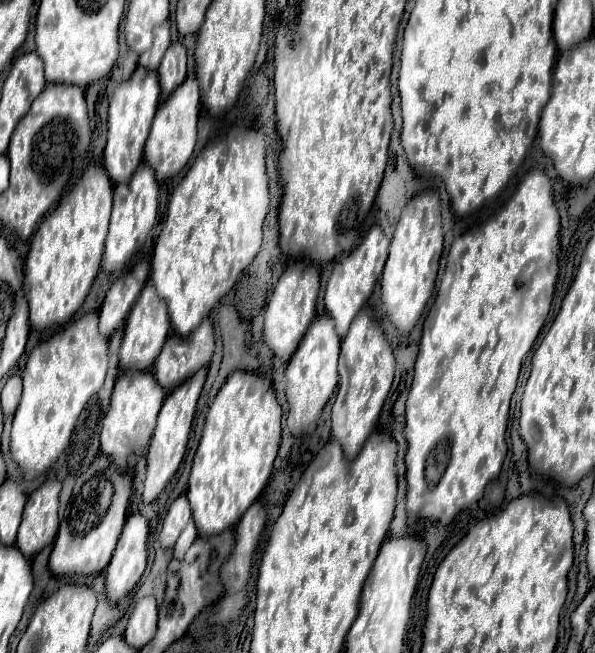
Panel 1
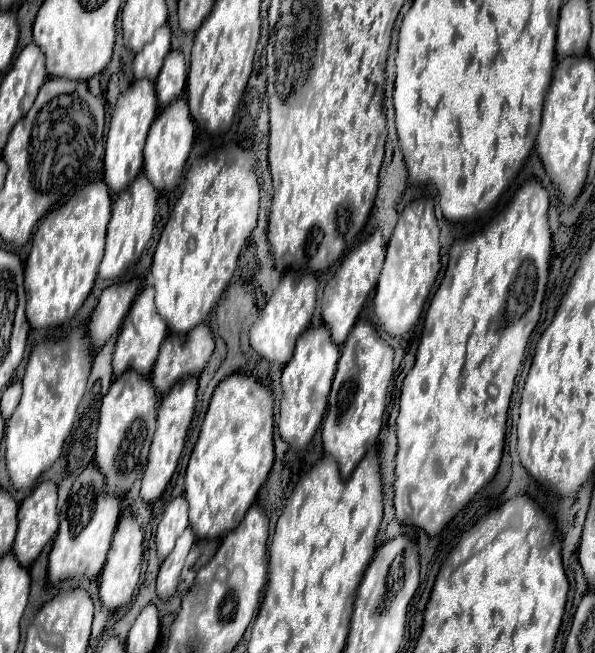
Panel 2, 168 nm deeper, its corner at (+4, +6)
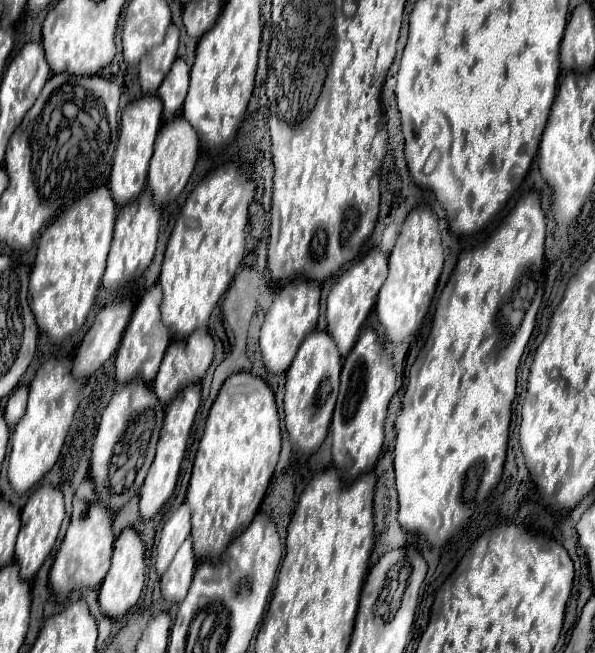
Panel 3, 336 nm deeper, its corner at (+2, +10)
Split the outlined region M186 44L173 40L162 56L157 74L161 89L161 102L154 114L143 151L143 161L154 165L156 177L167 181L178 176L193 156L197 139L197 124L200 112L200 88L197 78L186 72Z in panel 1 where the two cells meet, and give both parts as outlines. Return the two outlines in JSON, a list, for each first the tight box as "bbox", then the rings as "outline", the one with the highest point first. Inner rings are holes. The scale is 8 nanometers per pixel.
[{"bbox":[157,40,187,100],"outline":[[[173,40],[162,56],[157,74],[161,89],[161,100],[166,100],[170,94],[187,79],[186,44]]]},{"bbox":[143,74,200,181],"outline":[[[188,74],[187,79],[166,100],[161,100],[154,114],[143,151],[143,161],[154,165],[156,177],[167,181],[178,176],[186,168],[193,156],[197,139],[197,124],[200,112],[200,88],[197,78]]]}]

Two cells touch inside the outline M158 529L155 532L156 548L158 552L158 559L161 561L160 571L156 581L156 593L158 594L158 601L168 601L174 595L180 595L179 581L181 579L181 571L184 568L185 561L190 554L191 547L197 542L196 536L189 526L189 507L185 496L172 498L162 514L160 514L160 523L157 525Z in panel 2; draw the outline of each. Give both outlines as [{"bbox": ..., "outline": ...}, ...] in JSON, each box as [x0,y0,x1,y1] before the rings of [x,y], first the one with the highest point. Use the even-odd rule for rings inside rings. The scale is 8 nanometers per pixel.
[{"bbox":[155,496,189,561],"outline":[[[185,496],[172,498],[162,514],[155,532],[156,548],[159,561],[165,561],[176,546],[176,541],[189,527],[189,507]]]},{"bbox":[156,526,197,601],"outline":[[[190,526],[178,537],[174,550],[161,562],[160,571],[156,581],[156,593],[158,601],[168,601],[174,595],[180,595],[179,581],[185,561],[190,554],[191,547],[197,542],[196,536]]]}]

